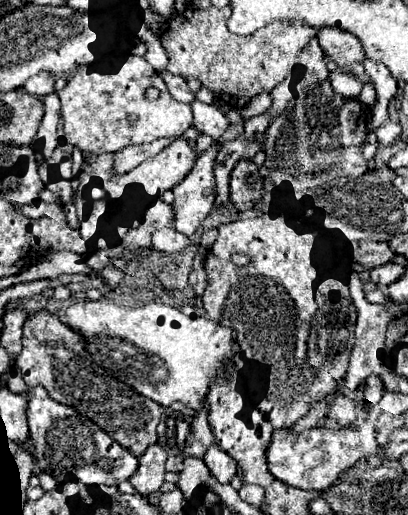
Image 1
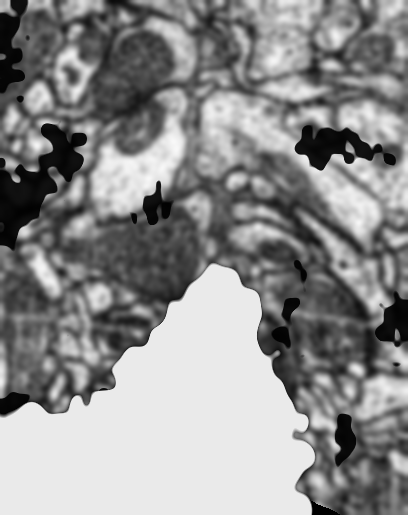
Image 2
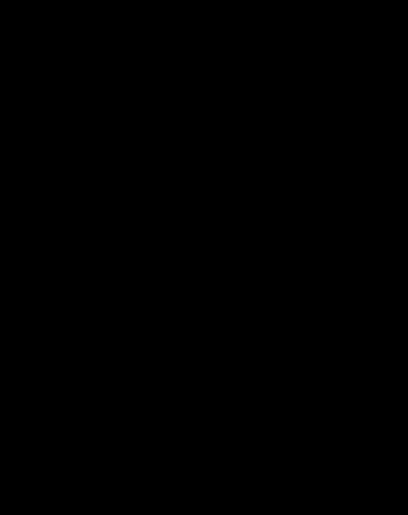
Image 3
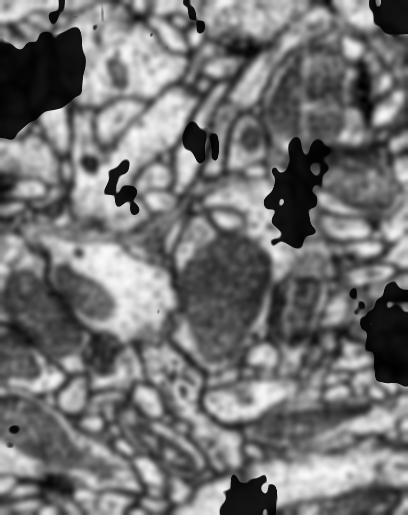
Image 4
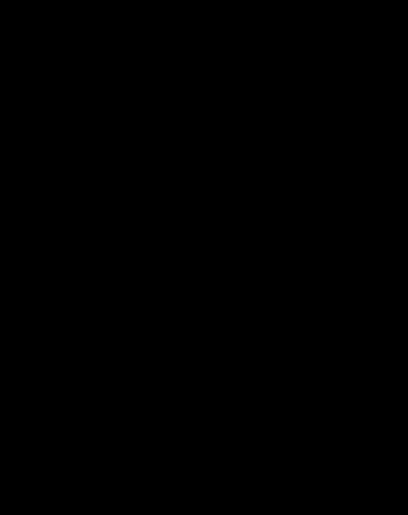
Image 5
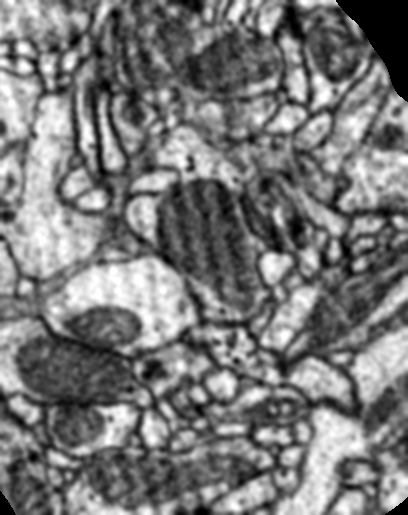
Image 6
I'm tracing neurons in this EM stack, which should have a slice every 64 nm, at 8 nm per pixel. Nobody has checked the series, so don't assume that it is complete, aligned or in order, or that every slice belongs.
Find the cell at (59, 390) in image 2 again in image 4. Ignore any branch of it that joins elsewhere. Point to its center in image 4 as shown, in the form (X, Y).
(333, 378)

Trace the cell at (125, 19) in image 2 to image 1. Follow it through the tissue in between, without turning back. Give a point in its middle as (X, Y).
(12, 410)

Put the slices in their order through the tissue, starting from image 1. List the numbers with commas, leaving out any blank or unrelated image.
1, 4, 6, 2

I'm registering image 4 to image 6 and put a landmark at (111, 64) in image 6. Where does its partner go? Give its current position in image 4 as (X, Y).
(263, 91)

